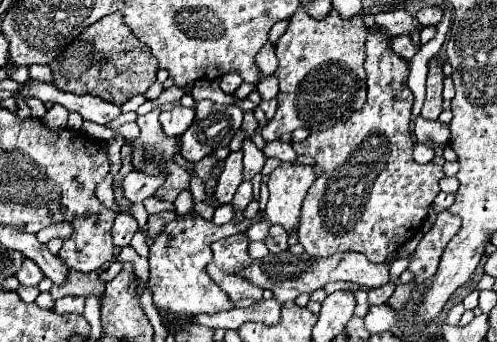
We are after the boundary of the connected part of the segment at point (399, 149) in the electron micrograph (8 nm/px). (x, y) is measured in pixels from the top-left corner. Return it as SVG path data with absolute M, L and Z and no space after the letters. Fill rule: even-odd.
M377 29L367 35L367 101L361 111L349 119L335 123L331 129L313 131L305 141L293 143L297 155L311 155L315 163L315 183L307 191L301 207L299 243L313 259L325 259L335 253L357 251L371 263L381 263L389 253L401 249L413 235L421 231L427 207L439 195L439 181L445 177L443 167L435 163L419 165L413 161L413 141L409 133L413 93L407 87L409 63L389 49L389 37Z

